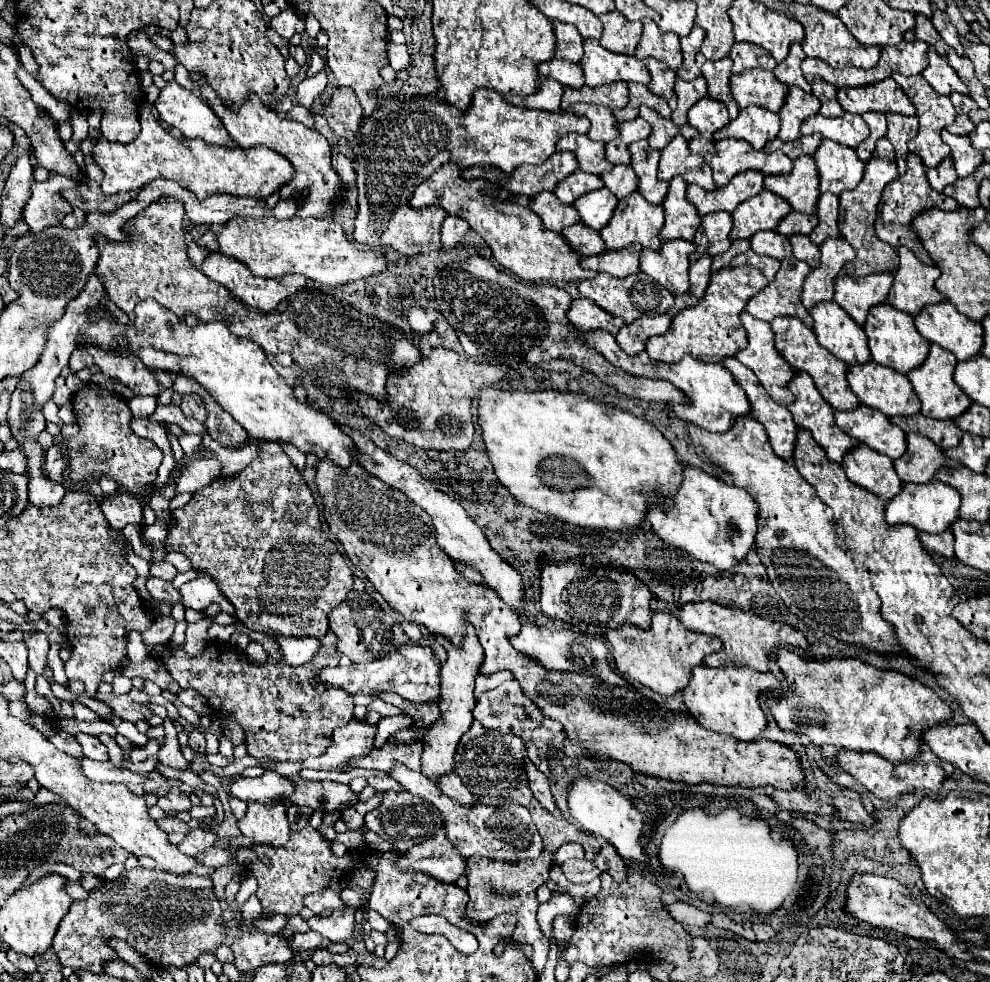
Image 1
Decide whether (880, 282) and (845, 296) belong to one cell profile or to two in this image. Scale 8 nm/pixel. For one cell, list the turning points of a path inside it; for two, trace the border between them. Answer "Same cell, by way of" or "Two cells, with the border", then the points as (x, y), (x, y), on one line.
Same cell, by way of (863, 290)

